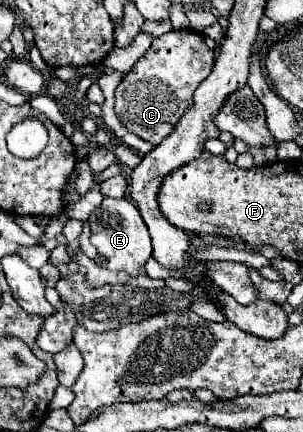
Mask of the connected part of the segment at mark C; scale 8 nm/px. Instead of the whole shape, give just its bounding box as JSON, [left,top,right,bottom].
[115,30,215,144]

